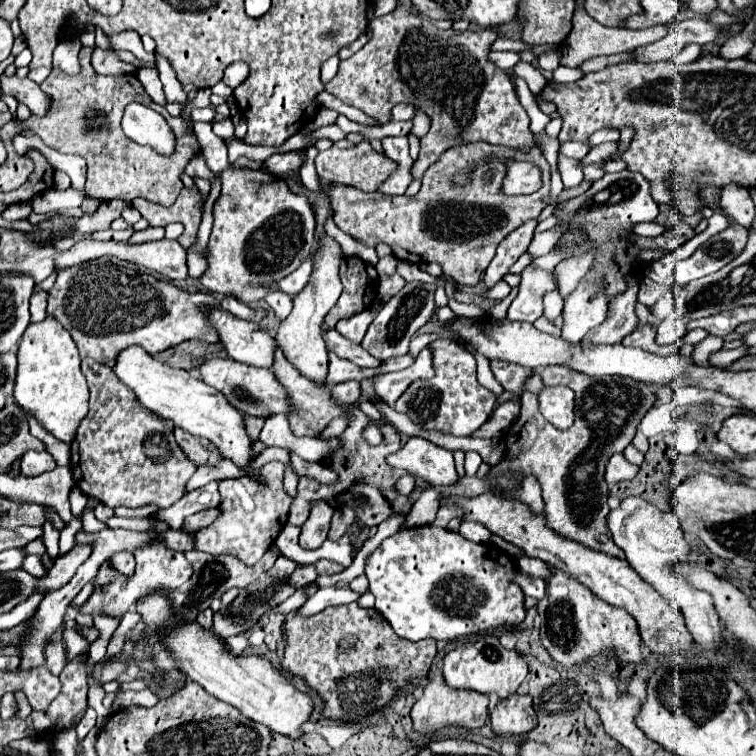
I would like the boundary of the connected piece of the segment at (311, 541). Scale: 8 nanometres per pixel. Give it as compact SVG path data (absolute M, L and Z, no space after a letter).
M313 503L309 519L305 521L299 537L299 545L303 549L317 549L323 545L329 533L331 515L333 515L333 507L329 507L329 503Z

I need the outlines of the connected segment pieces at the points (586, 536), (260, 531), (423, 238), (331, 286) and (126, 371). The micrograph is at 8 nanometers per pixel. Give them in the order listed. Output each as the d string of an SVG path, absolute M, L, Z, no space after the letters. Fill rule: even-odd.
M545 367L541 369L541 377L547 387L569 385L575 391L575 395L579 395L579 411L575 415L575 423L565 431L555 429L539 415L537 395L525 393L521 397L521 415L505 435L505 455L501 463L491 467L487 475L487 479L495 479L499 475L519 473L521 481L511 491L503 491L501 487L491 487L487 493L505 495L505 499L515 499L517 491L523 485L523 479L533 475L543 489L543 501L545 501L543 513L549 529L557 531L559 535L565 535L567 539L583 543L589 549L625 559L623 551L613 543L605 527L605 517L609 513L607 505L609 487L603 479L603 473L609 457L621 453L633 441L637 425L655 405L655 393L647 383L637 383L635 379L621 379L619 375L589 377L577 371L569 371L567 367ZM579 453L581 453L581 471L579 473L575 471L575 475L571 477L573 465L579 463ZM571 491L577 491L581 499L571 499L569 497Z
M279 461L267 463L267 483L253 477L239 479L223 479L219 483L221 491L221 515L213 525L203 529L203 533L195 533L197 551L205 551L211 555L233 555L241 559L247 567L257 563L263 553L273 545L279 531L287 523L287 513L291 505L291 497L283 487L285 465Z
M479 141L479 143L473 143L473 145L457 145L457 147L451 147L451 149L449 149L449 151L445 151L445 153L443 153L443 155L441 155L441 157L439 157L439 161L437 161L437 163L433 163L433 165L431 165L431 167L429 167L429 169L427 169L427 173L425 173L425 181L423 181L423 187L421 187L421 191L419 191L419 193L417 193L417 195L415 195L415 197L407 197L407 195L401 195L401 197L391 197L391 195L381 195L381 193L379 193L379 191L375 191L375 193L365 193L365 191L361 191L361 189L357 189L357 187L345 187L345 185L339 185L339 183L335 183L335 185L329 185L329 187L325 187L325 193L327 193L327 195L329 195L329 203L331 203L331 207L333 207L333 217L335 217L335 223L337 223L337 227L339 227L339 229L341 229L341 231L345 231L345 233L349 233L349 235L351 235L351 237L353 237L353 239L357 239L357 241L361 241L361 243L365 243L365 245L369 245L369 247L377 247L377 245L379 245L379 243L385 243L385 245L389 245L389 247L391 247L391 249L393 249L393 251L395 251L395 255L397 255L397 259L401 259L401 261L407 261L407 263L415 263L415 265L427 265L427 263L439 263L439 265L441 265L441 267L443 267L443 271L445 271L445 275L449 275L449 277L453 277L453 279L455 279L455 281L457 281L457 283L461 283L461 285L477 285L477 283L479 283L479 279L481 279L481 275L483 275L483 271L485 271L485 269L487 269L487 265L489 265L489 263L491 263L491 259L493 259L493 257L495 257L495 249L497 249L497 245L499 245L499 243L501 243L501 241L503 241L503 239L505 239L505 237L507 237L507 235L509 235L509 233L511 233L511 231L513 231L513 229L517 229L517 227L519 227L519 225L521 225L521 223L525 223L525 221L527 221L527 219L533 219L533 217L537 217L537 215L539 215L539 213L541 213L541 211L543 211L543 207L545 207L545 205L549 205L549 201L551 201L551 197L549 197L549 177L551 177L551 175L549 175L549 163L547 163L547 161L545 161L545 157L543 157L543 155L541 155L541 153L539 153L539 149L537 149L537 147L533 147L533 149L531 149L531 151L529 151L529 153L517 153L517 151L513 151L513 149L509 149L509 147L493 147L493 145L489 145L489 143L483 143L483 141ZM489 155L491 155L491 157L495 157L495 161L485 161L485 157L489 157ZM507 155L513 155L513 159L511 159L511 161L515 161L515 159L517 159L517 157L519 157L519 161L527 161L527 163L535 163L535 165L537 165L537 167L539 167L539 169L541 169L541 177L543 177L543 187L541 187L541 189L539 189L539 191L537 191L537 193L531 193L531 195L505 195L505 193L503 193L503 191L501 191L501 185L503 185L503 179L505 179L505 175L507 175L507 165L505 165L505 161L507 161ZM473 161L475 161L475 163L477 163L477 165L475 165L475 167L477 167L477 171L475 171L475 175L473 175L473 179L469 179L469 181L465 181L465 183L463 183L463 185L455 185L455 183L453 183L453 177L455 177L455 173L461 173L461 171L463 171L463 169L467 169L467 167L469 167L469 165L473 165ZM485 169L493 169L493 173L495 173L495 177L493 177L493 181L491 181L491 183L489 183L489 185L487 185L487 183L483 183L483 173L485 173Z
M323 235L319 239L319 249L313 253L313 275L309 277L309 283L293 297L293 311L275 333L277 345L281 347L285 359L293 363L293 367L297 367L301 375L313 379L313 383L325 383L327 377L327 349L321 339L321 323L341 295L339 281L341 259L343 259L341 245L333 237Z
M125 347L117 353L115 365L111 367L117 379L125 383L141 405L155 411L157 415L171 419L177 427L185 429L191 435L199 435L211 441L225 459L231 459L235 465L249 465L253 457L249 455L251 441L245 431L241 413L227 403L227 399L207 383L199 381L193 373L185 369L173 369L155 357L151 357L143 347Z

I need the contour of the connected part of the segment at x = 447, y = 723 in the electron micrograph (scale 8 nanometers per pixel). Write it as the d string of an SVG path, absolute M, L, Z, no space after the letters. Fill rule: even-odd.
M439 677L431 681L429 685L423 687L421 697L411 709L411 719L413 719L413 729L417 733L429 735L437 733L445 727L463 727L463 729L479 729L483 727L485 719L489 717L489 697L475 693L475 691L463 691L463 689L449 689L445 687L445 681Z

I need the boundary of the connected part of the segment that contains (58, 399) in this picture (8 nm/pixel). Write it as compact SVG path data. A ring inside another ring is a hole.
M45 317L39 323L29 323L21 337L17 351L17 377L15 377L15 401L33 413L41 425L53 433L59 441L71 443L79 421L87 415L87 383L81 373L81 357L69 335L53 317Z

